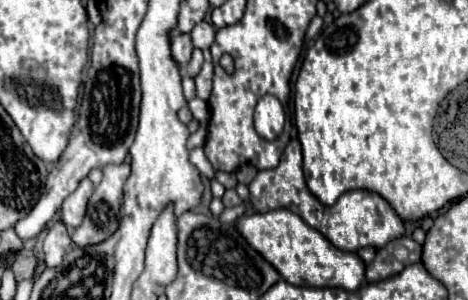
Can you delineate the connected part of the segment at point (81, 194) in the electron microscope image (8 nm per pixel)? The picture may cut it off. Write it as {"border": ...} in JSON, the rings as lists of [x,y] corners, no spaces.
{"border":[[[86,177],[80,181],[78,189],[62,203],[62,221],[70,227],[78,227],[82,223],[82,217],[86,215],[86,205],[88,205],[88,199],[94,191],[94,185],[92,181]]]}

